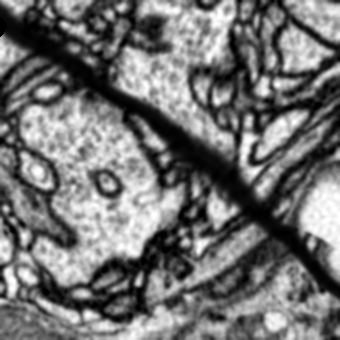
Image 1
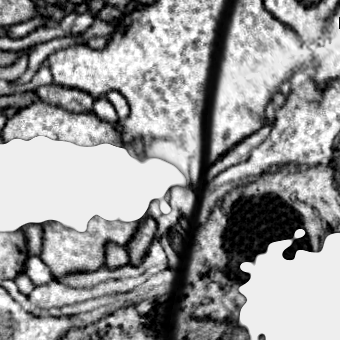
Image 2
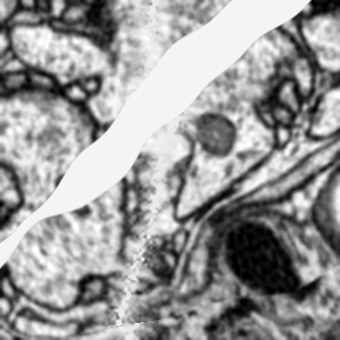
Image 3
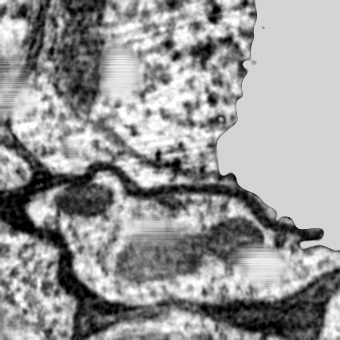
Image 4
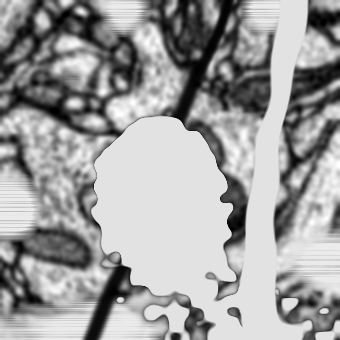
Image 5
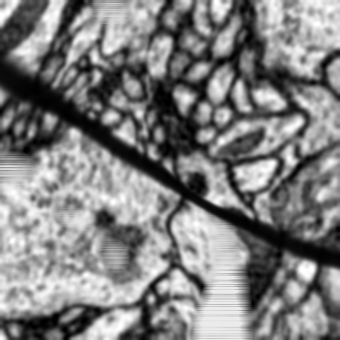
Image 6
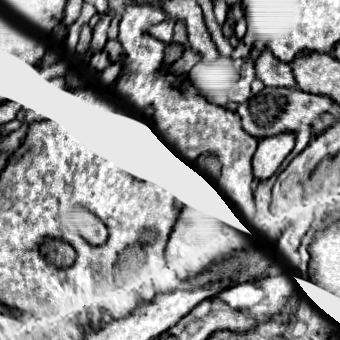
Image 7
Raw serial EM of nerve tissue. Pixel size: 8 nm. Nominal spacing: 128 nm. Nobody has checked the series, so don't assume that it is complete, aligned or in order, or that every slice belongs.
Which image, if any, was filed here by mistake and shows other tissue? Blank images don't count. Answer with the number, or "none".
4

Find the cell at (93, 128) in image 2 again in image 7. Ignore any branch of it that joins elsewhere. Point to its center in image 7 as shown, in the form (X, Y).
(59, 165)

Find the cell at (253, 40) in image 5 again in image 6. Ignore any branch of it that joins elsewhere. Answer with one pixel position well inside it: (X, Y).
(330, 120)

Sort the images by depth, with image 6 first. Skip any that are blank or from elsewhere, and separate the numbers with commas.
6, 7, 5, 1, 3, 2

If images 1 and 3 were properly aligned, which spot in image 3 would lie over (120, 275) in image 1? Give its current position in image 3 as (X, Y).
(103, 303)

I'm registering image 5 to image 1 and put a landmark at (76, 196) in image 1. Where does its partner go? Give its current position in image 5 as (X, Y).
(62, 206)

